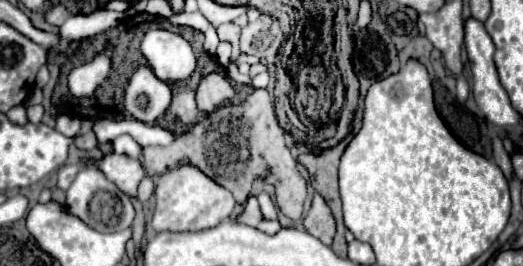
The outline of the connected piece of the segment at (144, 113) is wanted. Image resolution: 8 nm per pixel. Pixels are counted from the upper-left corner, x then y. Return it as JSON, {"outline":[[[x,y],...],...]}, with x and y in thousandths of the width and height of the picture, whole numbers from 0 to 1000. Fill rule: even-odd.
{"outline":[[[283,252],[260,259],[241,327],[241,417],[275,462],[294,462],[314,432],[329,372],[325,327],[306,305]]]}

